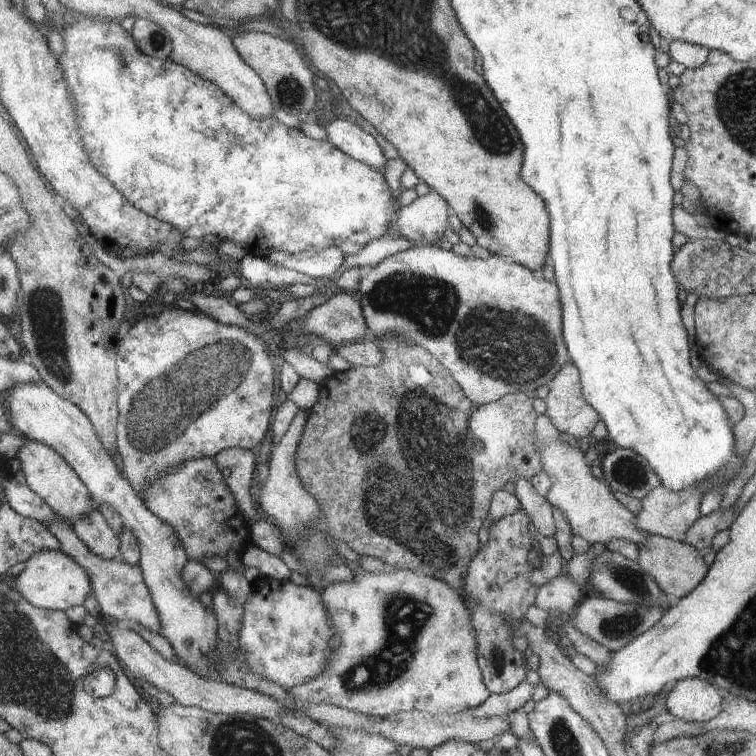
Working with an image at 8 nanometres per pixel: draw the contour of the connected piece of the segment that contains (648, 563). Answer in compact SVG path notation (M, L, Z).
M650 535L646 542L639 546L638 564L654 582L660 586L664 594L671 597L673 601L685 598L691 594L706 578L709 566L703 558L703 554L696 551L689 544L674 541L662 536Z

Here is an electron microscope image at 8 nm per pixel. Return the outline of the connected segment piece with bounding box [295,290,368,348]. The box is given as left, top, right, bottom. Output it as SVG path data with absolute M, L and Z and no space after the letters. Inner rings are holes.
M338 290L330 300L307 312L295 326L304 333L316 334L333 348L362 341L368 334L357 295Z

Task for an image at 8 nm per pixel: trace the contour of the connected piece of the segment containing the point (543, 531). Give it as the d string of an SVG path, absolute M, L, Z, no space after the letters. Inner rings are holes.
M516 478L516 497L520 501L529 520L534 525L533 531L546 538L555 537L556 526L553 516L553 507L546 497L542 497L526 478Z

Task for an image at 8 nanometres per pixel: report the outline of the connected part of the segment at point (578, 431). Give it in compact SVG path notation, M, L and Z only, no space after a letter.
M569 362L562 370L558 372L558 375L549 384L550 392L545 399L547 413L546 415L550 418L550 422L554 424L554 427L572 438L587 443L592 431L594 430L597 423L600 421L600 416L596 413L594 408L591 408L581 394L581 381L579 372L576 366Z

